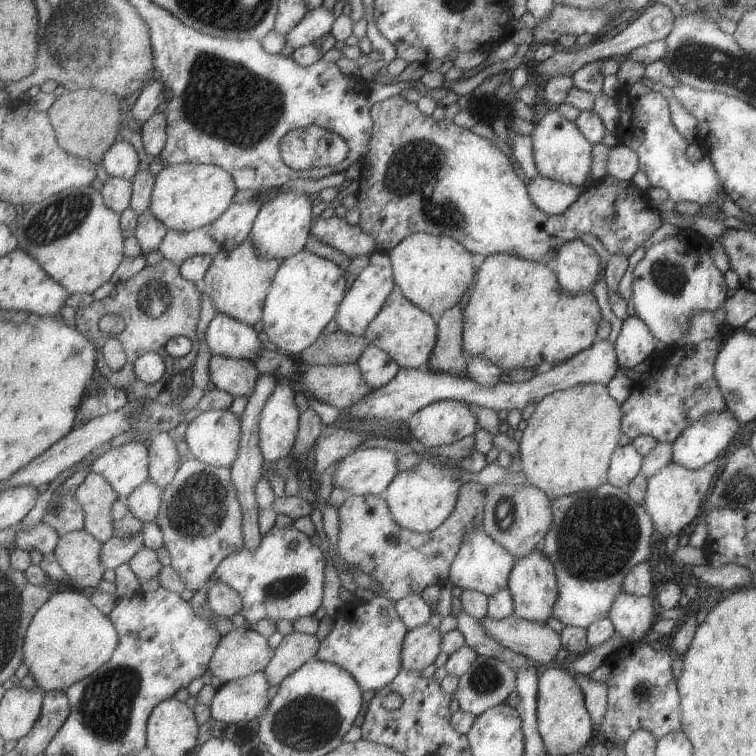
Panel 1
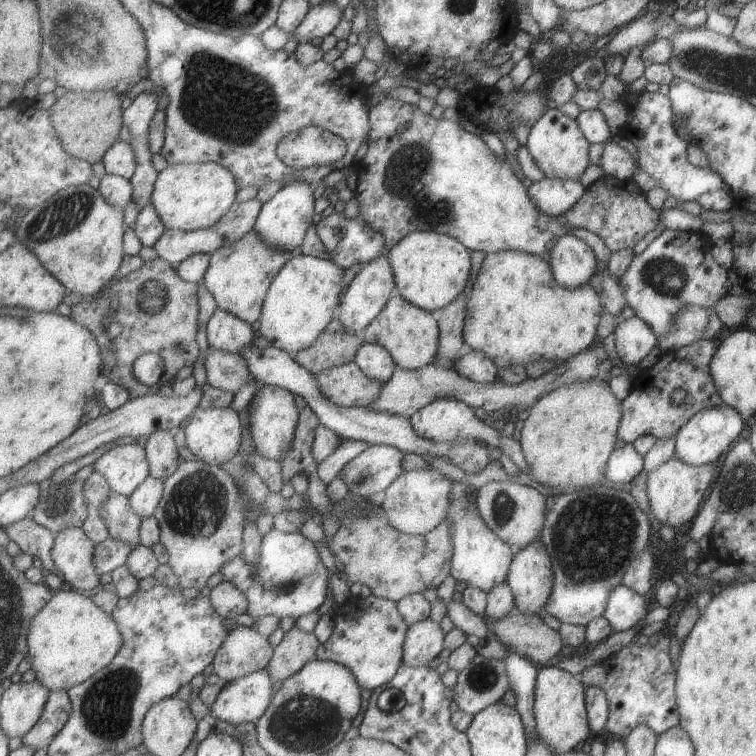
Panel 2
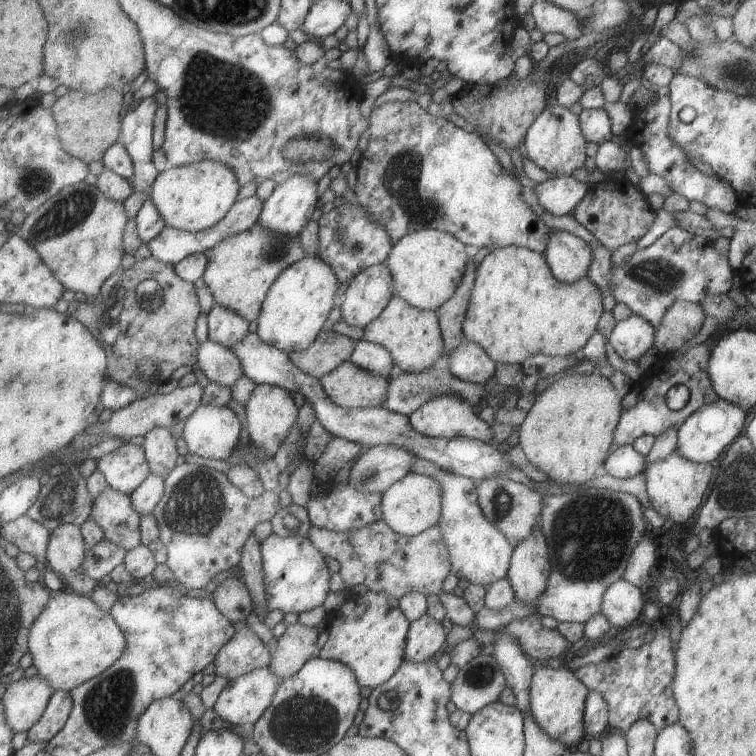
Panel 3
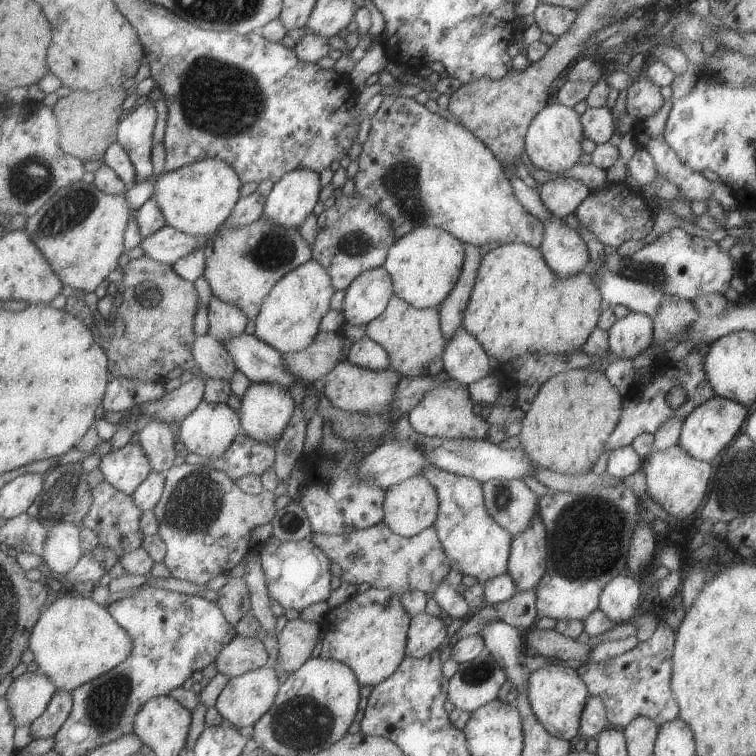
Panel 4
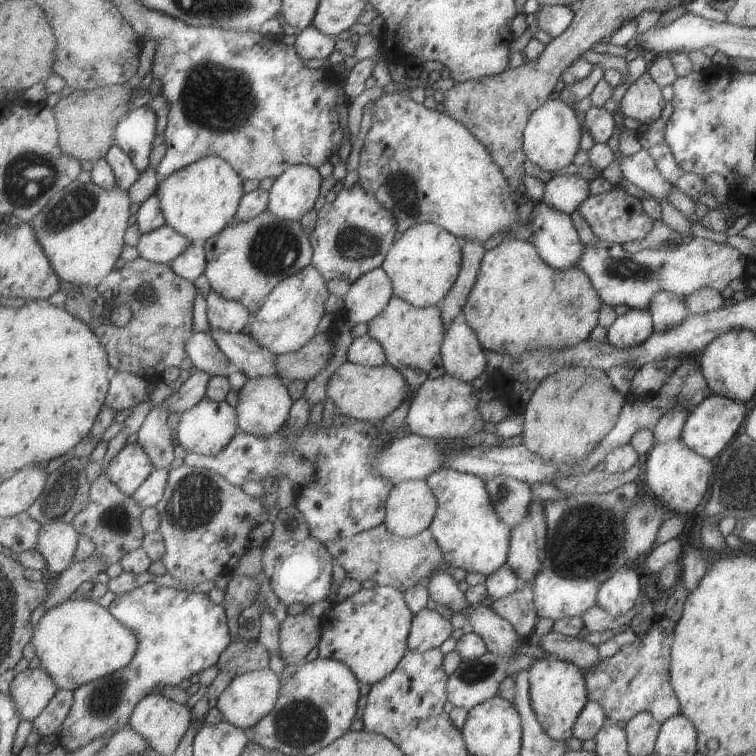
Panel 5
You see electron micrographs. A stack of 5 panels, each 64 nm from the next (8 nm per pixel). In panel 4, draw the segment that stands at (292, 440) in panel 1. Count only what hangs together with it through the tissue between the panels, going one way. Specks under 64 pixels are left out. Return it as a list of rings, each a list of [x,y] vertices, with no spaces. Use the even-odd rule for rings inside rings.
[[[251,382],[251,386],[241,399],[241,432],[263,443],[277,443],[284,436],[287,426],[298,406],[292,393],[285,386],[271,382]]]

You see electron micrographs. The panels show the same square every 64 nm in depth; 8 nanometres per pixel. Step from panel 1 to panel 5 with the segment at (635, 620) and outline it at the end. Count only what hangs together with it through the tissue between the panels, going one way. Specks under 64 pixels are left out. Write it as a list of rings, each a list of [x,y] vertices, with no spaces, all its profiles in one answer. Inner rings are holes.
[[[627,565],[615,570],[596,593],[596,605],[605,610],[611,617],[623,615],[629,611],[640,596],[640,576]]]

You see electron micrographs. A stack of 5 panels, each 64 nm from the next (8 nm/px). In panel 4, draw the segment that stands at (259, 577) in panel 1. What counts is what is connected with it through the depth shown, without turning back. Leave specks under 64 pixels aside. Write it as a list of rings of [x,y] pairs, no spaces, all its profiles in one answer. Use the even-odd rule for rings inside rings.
[[[272,537],[260,547],[260,551],[270,598],[277,600],[286,610],[293,608],[301,613],[309,606],[326,602],[331,596],[332,561],[312,539],[281,542]]]

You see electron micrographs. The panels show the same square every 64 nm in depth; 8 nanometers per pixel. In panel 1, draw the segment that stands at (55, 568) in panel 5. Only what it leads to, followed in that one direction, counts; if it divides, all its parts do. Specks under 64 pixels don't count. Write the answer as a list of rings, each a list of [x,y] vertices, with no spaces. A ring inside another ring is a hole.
[[[87,529],[69,532],[65,536],[61,535],[59,546],[56,550],[59,564],[63,566],[63,570],[71,576],[71,580],[75,582],[76,588],[80,590],[92,592],[103,581],[103,574],[106,569],[103,568],[103,542],[91,536]]]

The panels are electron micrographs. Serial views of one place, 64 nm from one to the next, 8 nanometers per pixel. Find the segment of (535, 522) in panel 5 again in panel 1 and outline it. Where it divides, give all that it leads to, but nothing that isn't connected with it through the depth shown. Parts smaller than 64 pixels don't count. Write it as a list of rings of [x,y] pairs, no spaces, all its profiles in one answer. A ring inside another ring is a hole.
[[[540,549],[531,550],[527,556],[523,558],[515,559],[515,566],[511,568],[509,572],[509,578],[507,579],[507,587],[510,590],[512,598],[512,614],[521,620],[528,620],[529,622],[539,622],[539,624],[546,624],[546,620],[551,618],[551,610],[553,610],[553,604],[557,600],[557,582],[555,578],[555,572],[551,561],[543,554]]]

